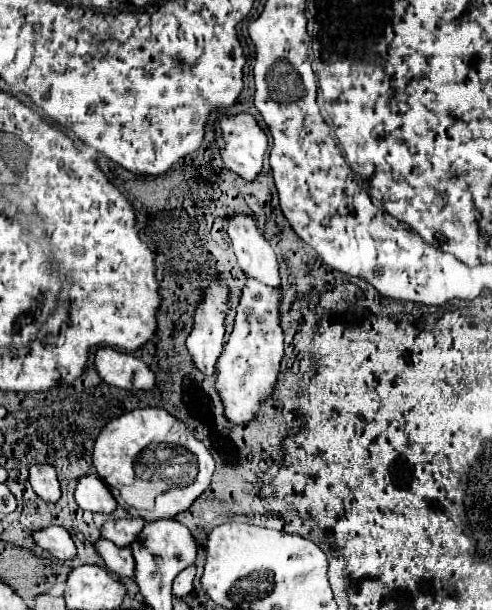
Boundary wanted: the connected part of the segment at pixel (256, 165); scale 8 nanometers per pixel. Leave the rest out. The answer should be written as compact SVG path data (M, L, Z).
M237 113L237 115L227 115L225 121L219 119L213 123L213 135L215 135L215 145L221 153L221 159L227 169L235 171L243 179L251 181L259 175L263 167L263 155L267 149L267 133L261 129L257 119L249 113Z

